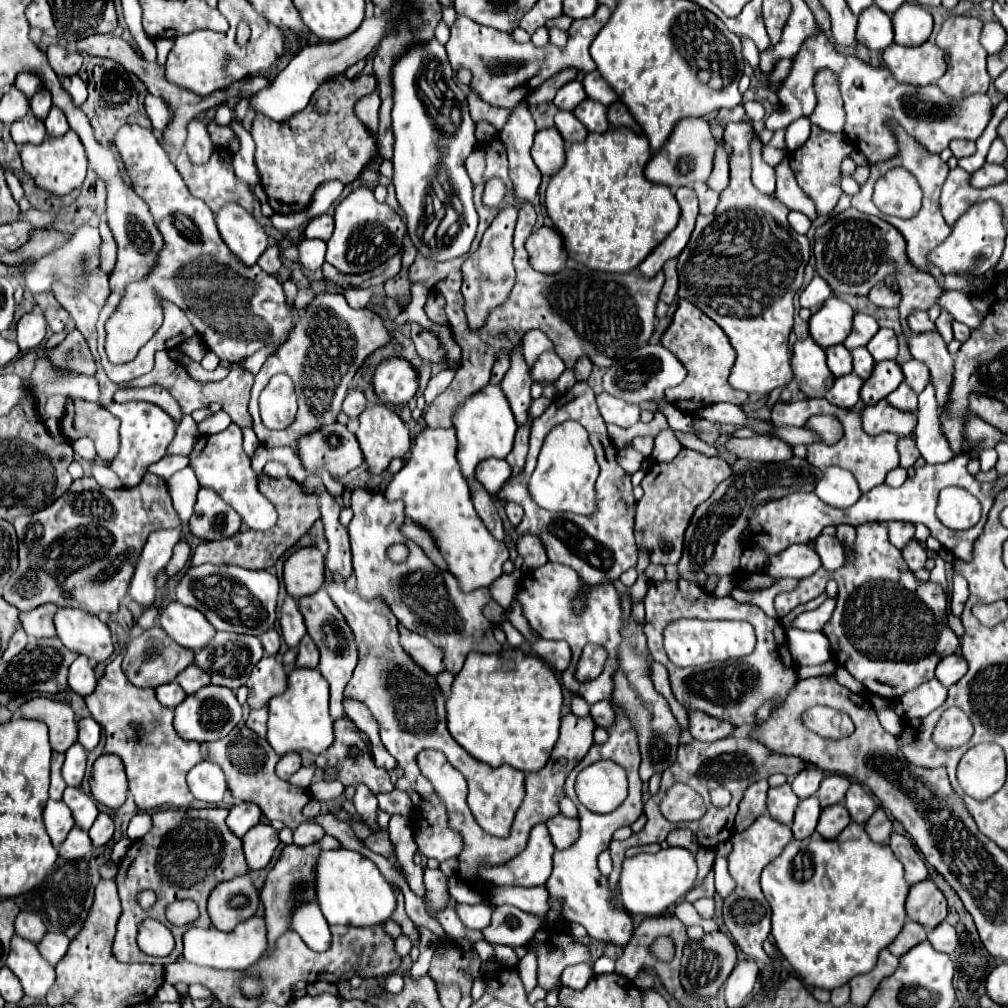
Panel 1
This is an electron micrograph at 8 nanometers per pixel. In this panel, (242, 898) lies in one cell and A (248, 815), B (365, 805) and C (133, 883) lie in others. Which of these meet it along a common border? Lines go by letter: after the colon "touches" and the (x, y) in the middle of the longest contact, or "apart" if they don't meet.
A: apart
B: apart
C: touches (212, 892)

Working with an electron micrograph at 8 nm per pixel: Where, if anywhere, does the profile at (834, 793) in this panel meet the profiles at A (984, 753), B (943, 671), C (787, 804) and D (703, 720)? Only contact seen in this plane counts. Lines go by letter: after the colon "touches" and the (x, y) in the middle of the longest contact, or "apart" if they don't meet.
A: apart
B: apart
C: apart
D: apart

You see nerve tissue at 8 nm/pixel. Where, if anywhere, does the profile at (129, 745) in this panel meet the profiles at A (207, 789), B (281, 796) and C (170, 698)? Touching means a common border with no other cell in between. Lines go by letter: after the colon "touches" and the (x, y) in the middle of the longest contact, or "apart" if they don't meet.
A: touches (186, 779)
B: touches (200, 751)
C: touches (161, 701)

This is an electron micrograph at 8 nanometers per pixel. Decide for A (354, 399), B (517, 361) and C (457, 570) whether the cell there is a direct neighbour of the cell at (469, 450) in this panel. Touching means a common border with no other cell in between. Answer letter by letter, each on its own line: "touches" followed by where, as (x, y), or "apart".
A: apart
B: touches (508, 403)
C: touches (456, 454)

